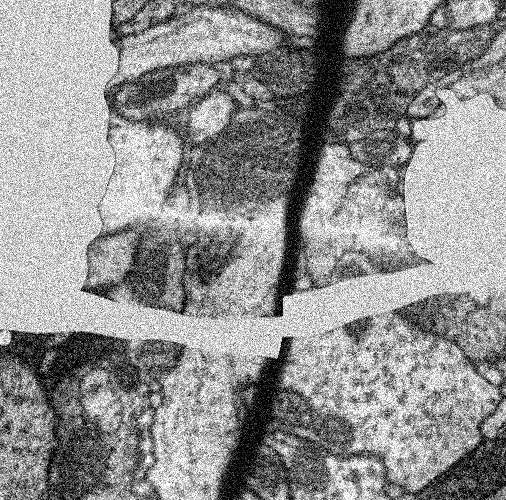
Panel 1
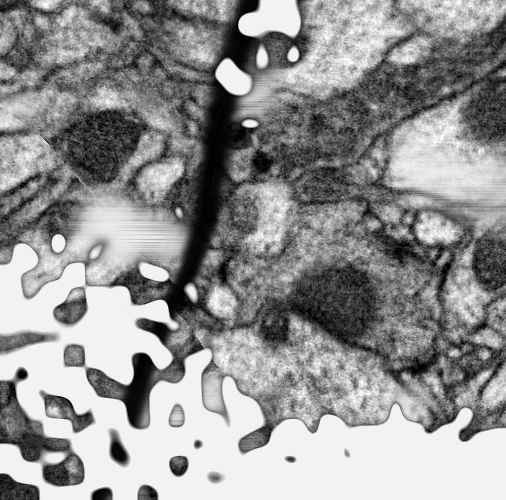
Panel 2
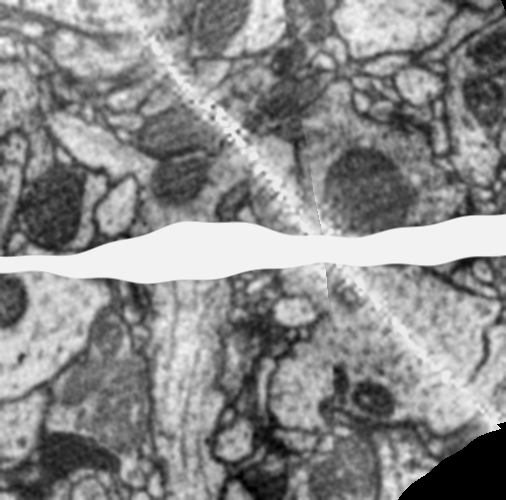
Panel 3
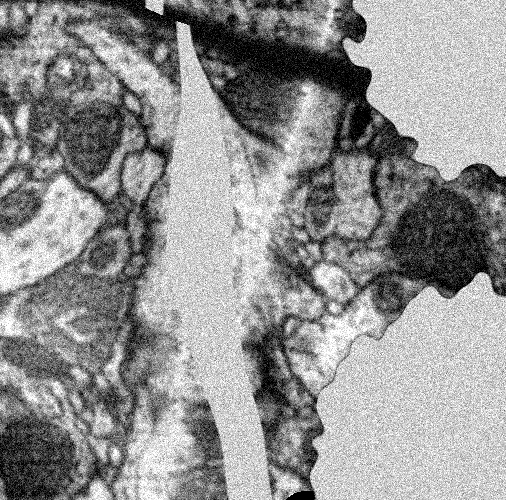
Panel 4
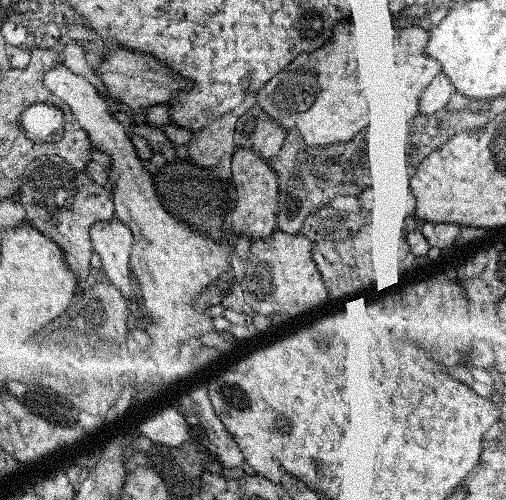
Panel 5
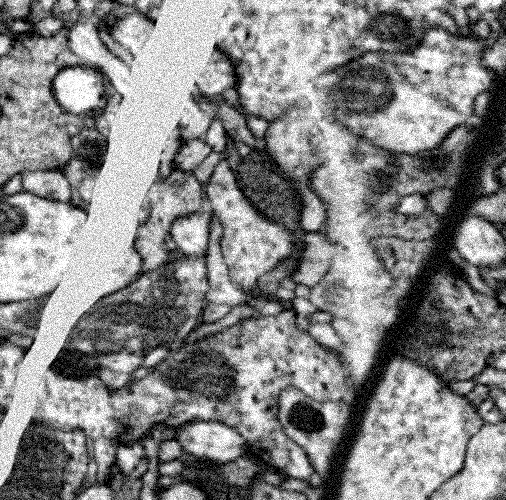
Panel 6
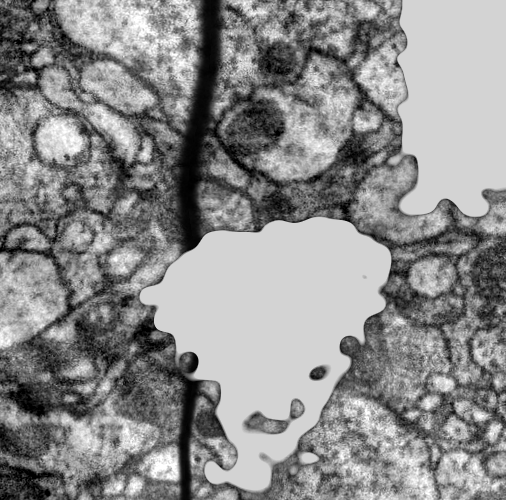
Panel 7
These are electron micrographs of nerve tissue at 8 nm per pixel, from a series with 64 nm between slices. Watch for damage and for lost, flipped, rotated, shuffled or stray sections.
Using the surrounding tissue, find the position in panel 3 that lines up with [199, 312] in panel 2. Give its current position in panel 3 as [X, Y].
[269, 331]

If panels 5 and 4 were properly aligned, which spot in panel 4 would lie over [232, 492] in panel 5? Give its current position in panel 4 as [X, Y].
[301, 431]

